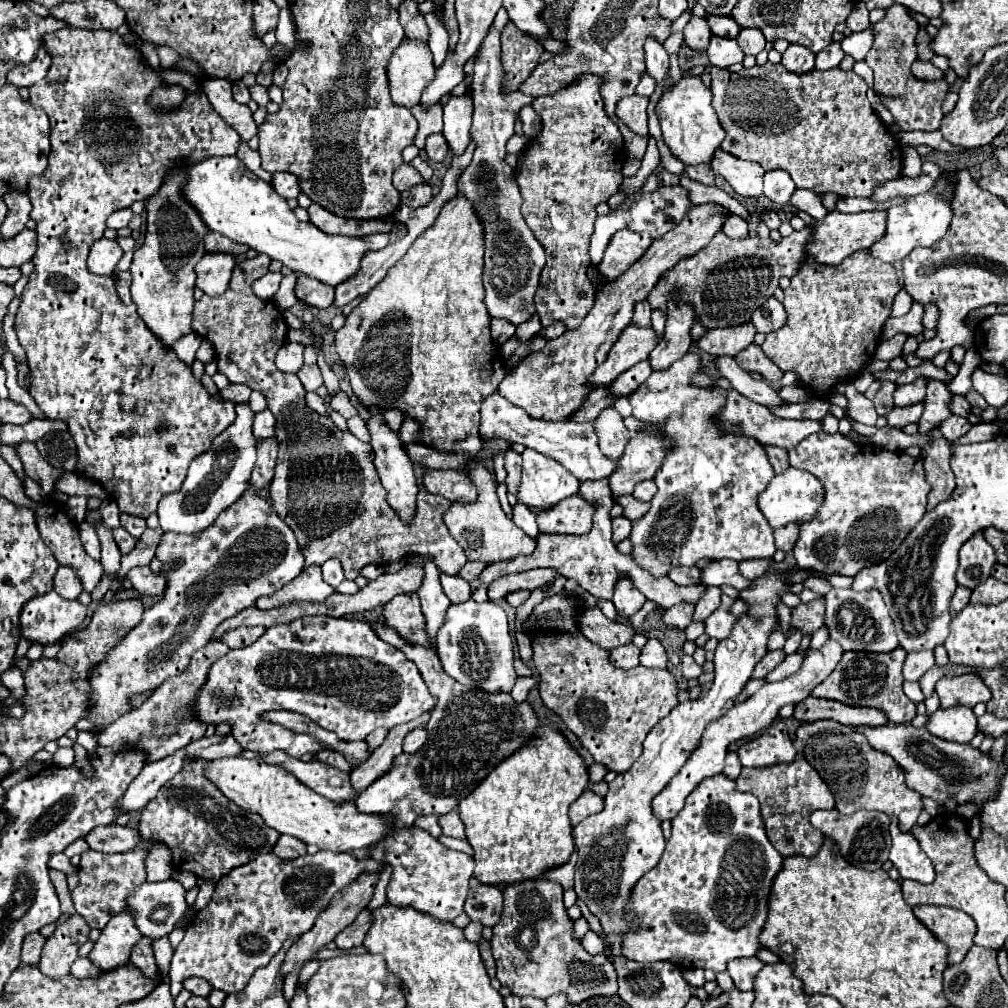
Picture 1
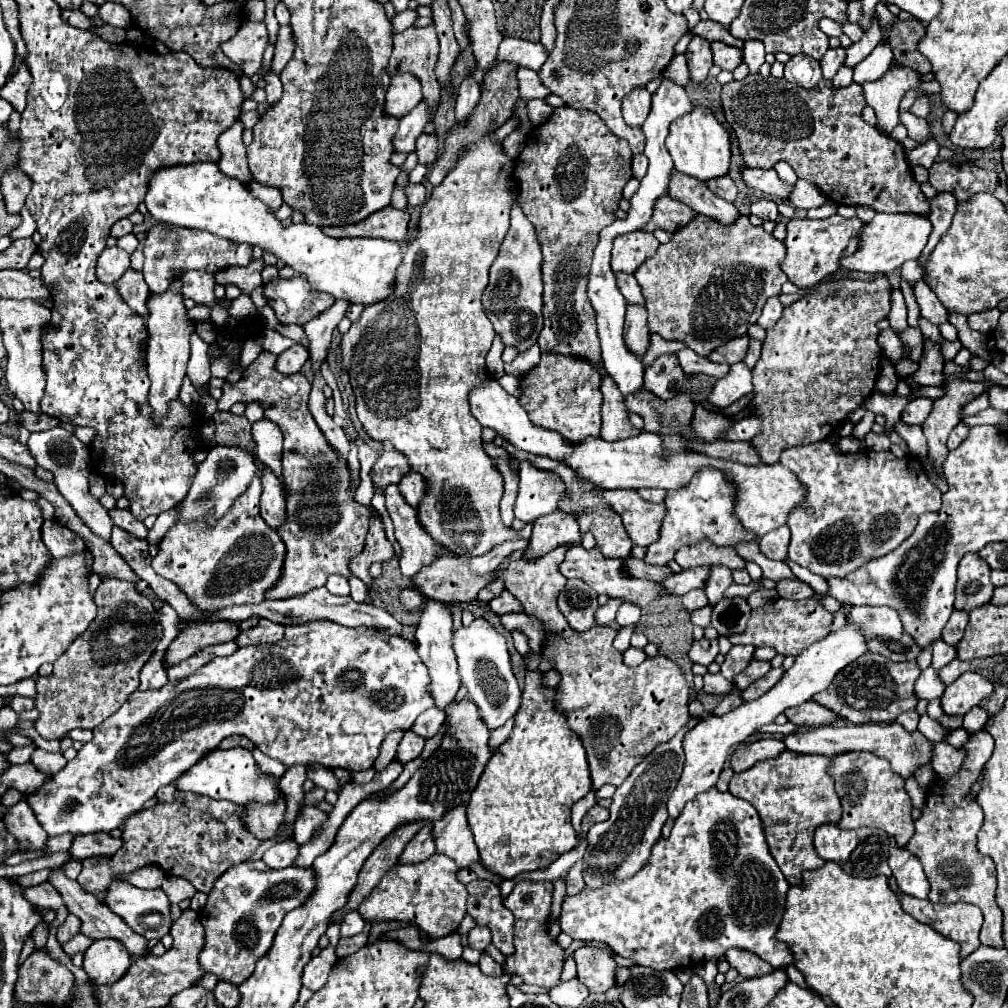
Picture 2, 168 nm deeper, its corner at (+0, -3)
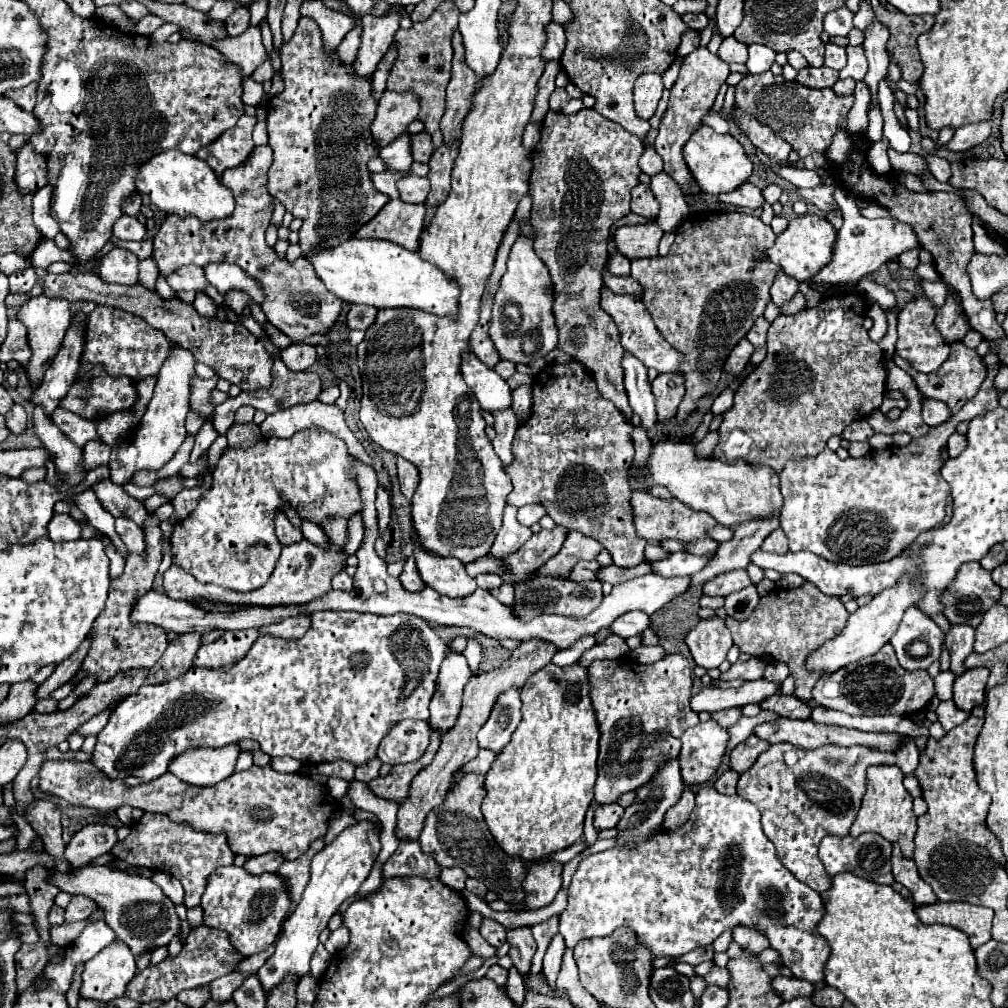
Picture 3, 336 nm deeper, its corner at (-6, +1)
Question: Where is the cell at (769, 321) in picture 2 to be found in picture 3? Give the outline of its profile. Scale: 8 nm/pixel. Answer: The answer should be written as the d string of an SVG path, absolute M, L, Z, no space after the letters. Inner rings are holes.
M777 273L773 287L771 287L771 301L781 309L787 301L793 299L797 293L797 281L793 277L787 277L787 273Z

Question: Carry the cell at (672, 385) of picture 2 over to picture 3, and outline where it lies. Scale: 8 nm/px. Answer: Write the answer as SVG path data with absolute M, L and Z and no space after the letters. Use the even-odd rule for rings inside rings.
M671 371L671 373L659 373L655 377L653 395L657 401L657 415L659 419L671 419L683 399L685 387L683 387L683 373Z

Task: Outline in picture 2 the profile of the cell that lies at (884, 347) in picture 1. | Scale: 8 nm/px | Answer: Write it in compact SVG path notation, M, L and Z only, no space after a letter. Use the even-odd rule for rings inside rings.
M891 289L891 311L889 311L889 323L895 333L907 329L907 307L903 301L901 289Z

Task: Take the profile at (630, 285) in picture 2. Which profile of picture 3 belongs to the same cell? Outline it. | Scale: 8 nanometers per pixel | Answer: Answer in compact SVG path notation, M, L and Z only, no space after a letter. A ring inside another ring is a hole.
M621 253L609 257L609 271L611 271L613 275L623 275L623 277L627 277L627 275L629 275L629 259L623 257Z

